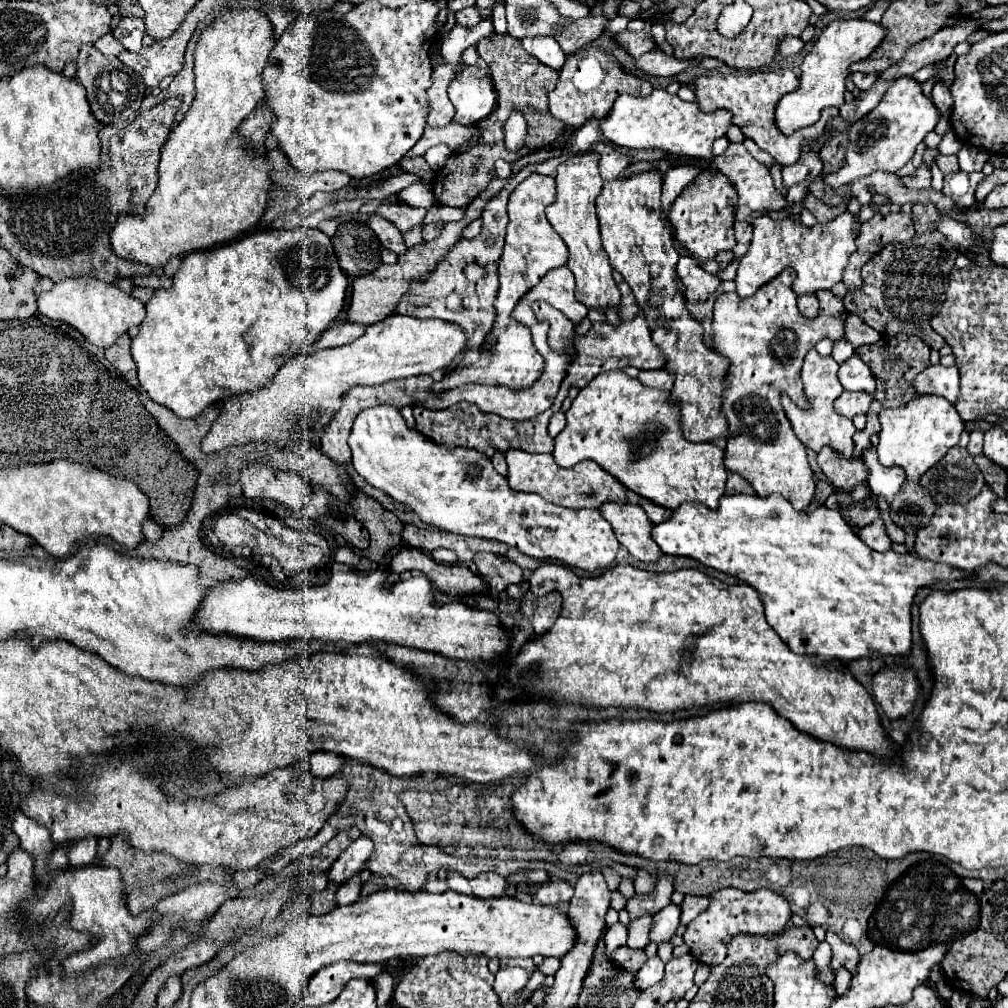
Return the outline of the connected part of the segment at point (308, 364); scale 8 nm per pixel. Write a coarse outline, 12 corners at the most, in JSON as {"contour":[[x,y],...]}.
{"contour":[[402,314],[230,396],[202,452],[318,446],[354,384],[448,368],[454,322]]}

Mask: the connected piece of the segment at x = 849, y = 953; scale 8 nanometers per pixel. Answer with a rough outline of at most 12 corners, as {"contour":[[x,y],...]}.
{"contour":[[826,932],[832,946],[832,970],[846,966],[850,972],[860,960],[854,946]]}

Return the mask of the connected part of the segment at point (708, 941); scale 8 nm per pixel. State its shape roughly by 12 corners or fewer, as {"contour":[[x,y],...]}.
{"contour":[[720,888],[684,932],[702,964],[724,960],[724,938],[776,936],[790,902],[770,890]]}

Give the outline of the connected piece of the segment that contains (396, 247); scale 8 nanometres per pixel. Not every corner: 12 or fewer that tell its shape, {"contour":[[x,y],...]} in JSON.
{"contour":[[370,216],[368,226],[374,230],[384,248],[394,254],[406,252],[402,234],[382,220]]}

